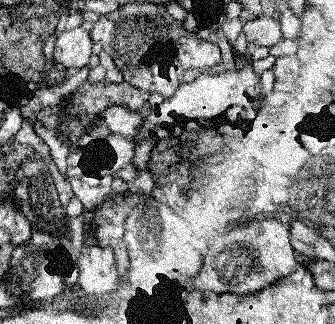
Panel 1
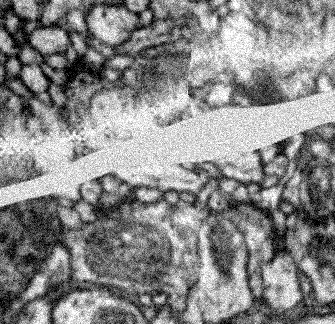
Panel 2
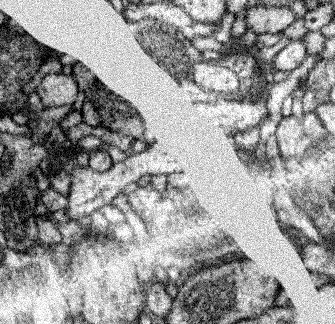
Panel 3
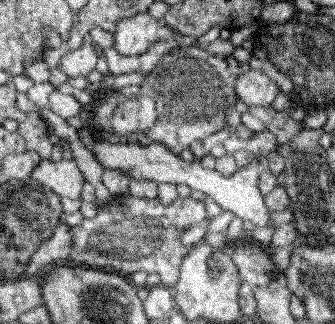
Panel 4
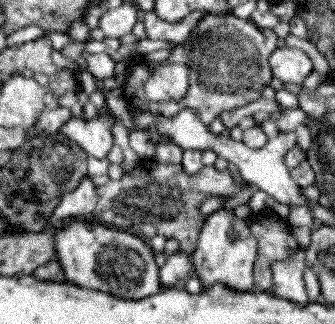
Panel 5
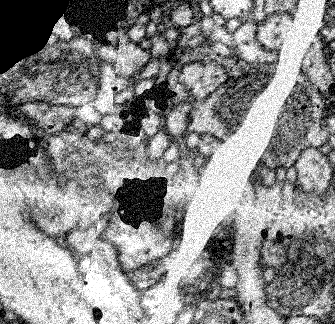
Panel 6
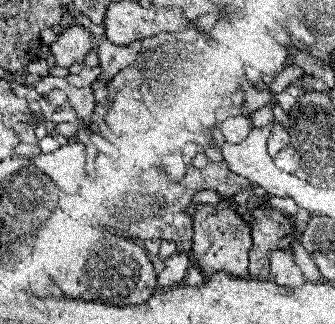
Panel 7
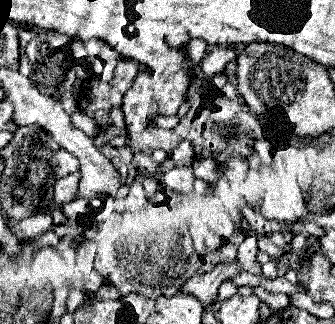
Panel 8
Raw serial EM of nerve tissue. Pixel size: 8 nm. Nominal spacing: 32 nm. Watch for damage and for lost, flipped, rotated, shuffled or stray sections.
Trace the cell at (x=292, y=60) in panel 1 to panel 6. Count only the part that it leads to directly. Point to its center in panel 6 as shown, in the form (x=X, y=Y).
(x=181, y=16)

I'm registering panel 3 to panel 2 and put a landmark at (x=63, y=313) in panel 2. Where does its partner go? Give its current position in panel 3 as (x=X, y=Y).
(x=265, y=279)

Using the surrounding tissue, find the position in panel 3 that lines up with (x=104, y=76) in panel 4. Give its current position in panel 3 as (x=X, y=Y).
(x=235, y=40)

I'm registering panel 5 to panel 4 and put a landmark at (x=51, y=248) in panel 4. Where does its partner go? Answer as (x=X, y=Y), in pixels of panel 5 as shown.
(x=72, y=206)

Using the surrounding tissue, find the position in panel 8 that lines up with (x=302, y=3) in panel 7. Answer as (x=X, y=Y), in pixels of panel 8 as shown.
(x=20, y=296)

